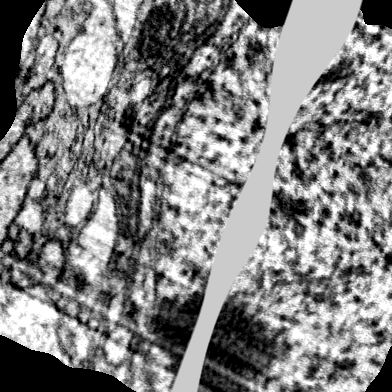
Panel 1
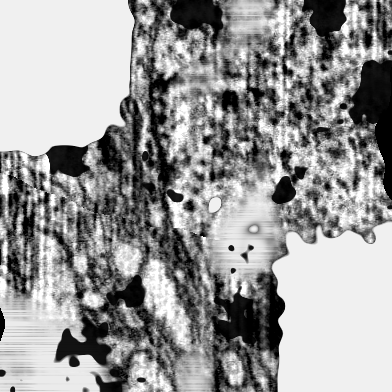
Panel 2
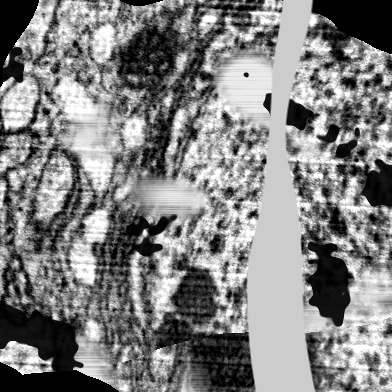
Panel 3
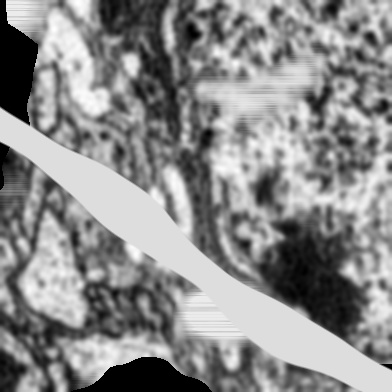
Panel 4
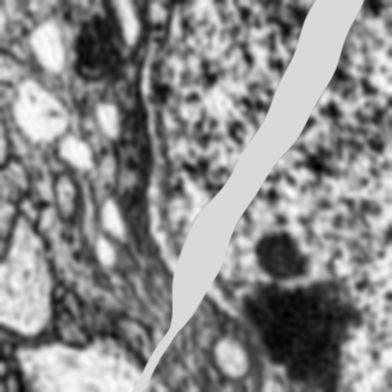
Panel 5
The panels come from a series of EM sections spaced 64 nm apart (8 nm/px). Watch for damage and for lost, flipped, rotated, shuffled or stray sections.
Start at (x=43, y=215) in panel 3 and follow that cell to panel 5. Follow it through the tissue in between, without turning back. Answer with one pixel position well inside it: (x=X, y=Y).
(x=66, y=191)

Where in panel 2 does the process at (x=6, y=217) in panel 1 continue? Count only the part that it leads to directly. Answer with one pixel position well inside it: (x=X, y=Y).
(x=53, y=307)

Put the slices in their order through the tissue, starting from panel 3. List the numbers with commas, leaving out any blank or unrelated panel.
3, 5, 4, 1, 2

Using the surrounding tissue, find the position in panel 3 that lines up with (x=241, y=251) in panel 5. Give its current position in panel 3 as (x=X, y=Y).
(x=170, y=281)

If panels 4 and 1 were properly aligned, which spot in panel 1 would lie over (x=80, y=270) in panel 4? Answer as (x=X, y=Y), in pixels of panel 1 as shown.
(x=21, y=206)

